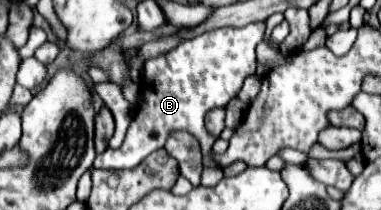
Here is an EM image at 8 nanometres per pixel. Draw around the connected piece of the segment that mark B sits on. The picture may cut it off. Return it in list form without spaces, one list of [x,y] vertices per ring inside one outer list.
[[[250,23],[250,25],[240,27],[240,29],[222,27],[222,29],[214,29],[210,33],[204,33],[200,37],[194,37],[190,41],[184,41],[178,47],[174,47],[172,51],[168,51],[168,53],[164,53],[156,59],[148,59],[146,65],[144,65],[144,89],[152,91],[152,93],[144,93],[144,103],[134,113],[134,119],[132,119],[132,123],[126,131],[124,143],[116,151],[110,151],[110,147],[108,147],[104,153],[96,155],[94,167],[96,169],[116,169],[116,171],[132,169],[146,155],[164,147],[164,141],[166,141],[170,129],[182,129],[182,131],[192,133],[198,139],[198,143],[202,147],[202,153],[208,155],[216,137],[206,131],[204,117],[210,109],[224,107],[230,99],[234,99],[238,95],[244,79],[256,73],[256,53],[254,51],[256,51],[256,45],[264,39],[264,31],[266,31],[264,23]]]

